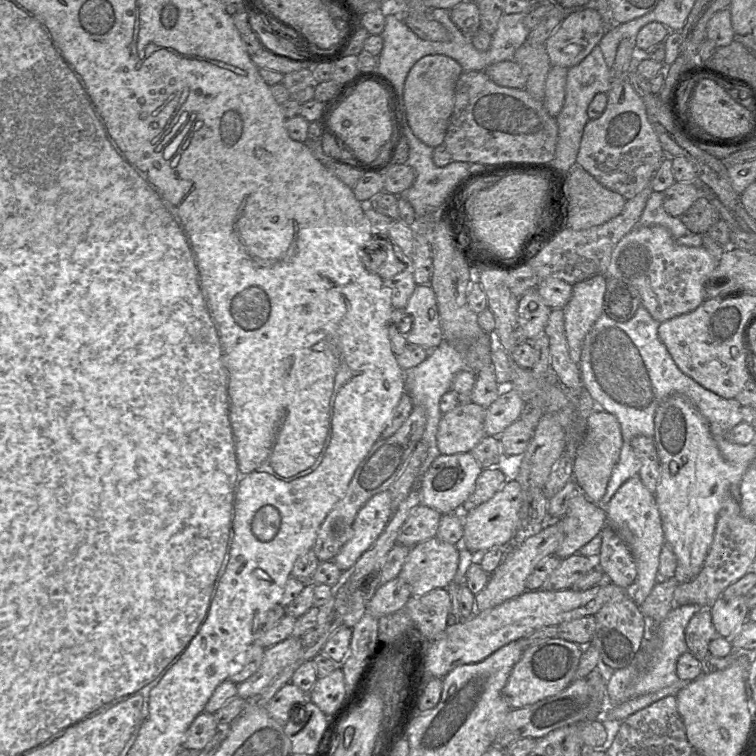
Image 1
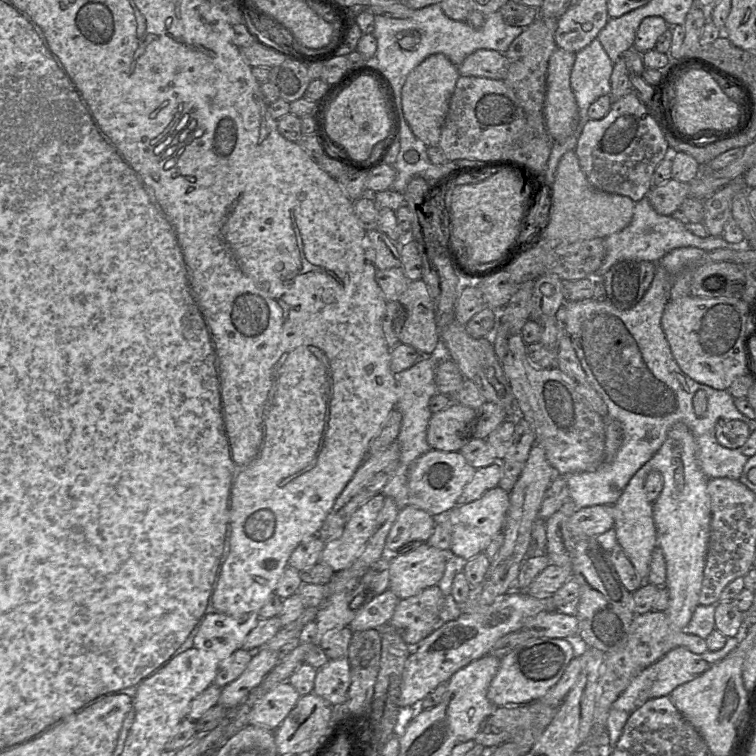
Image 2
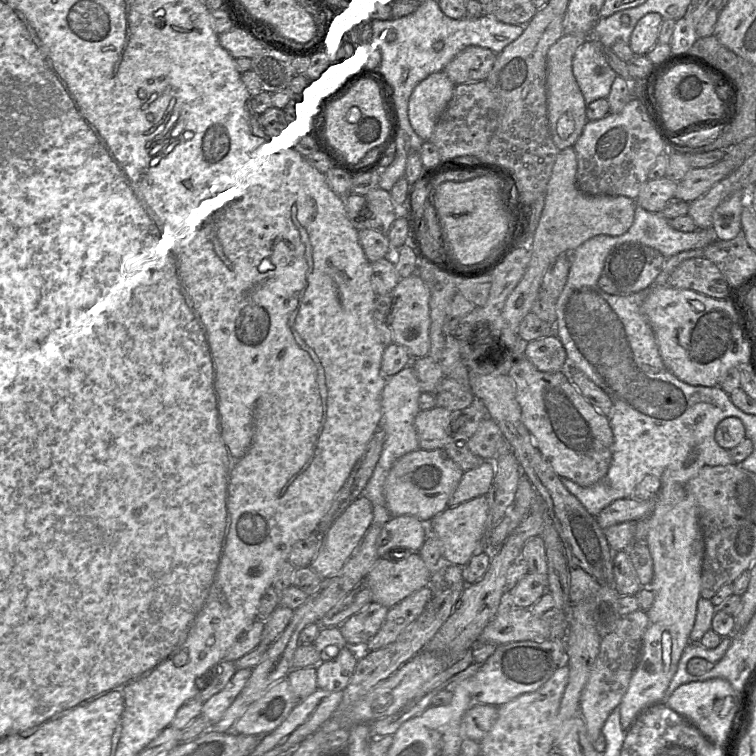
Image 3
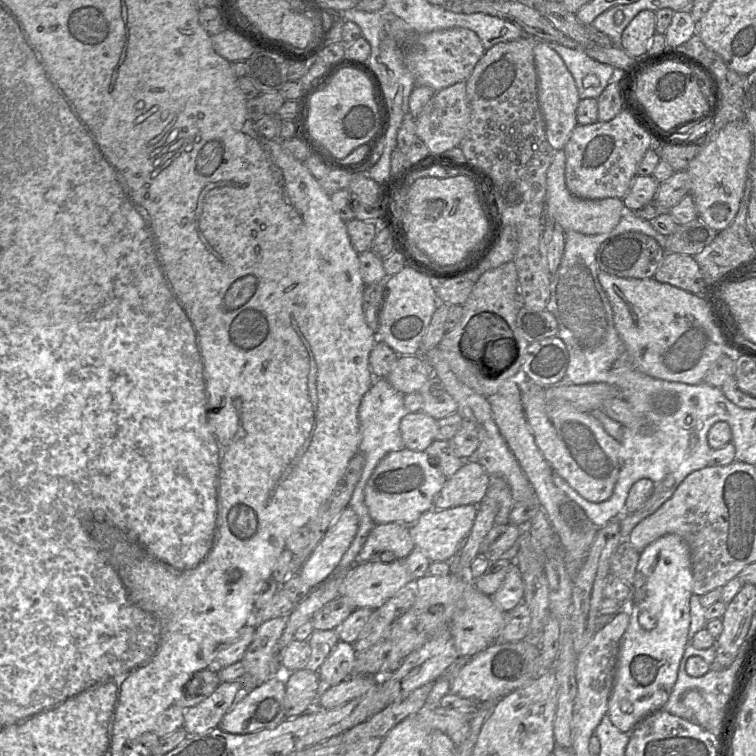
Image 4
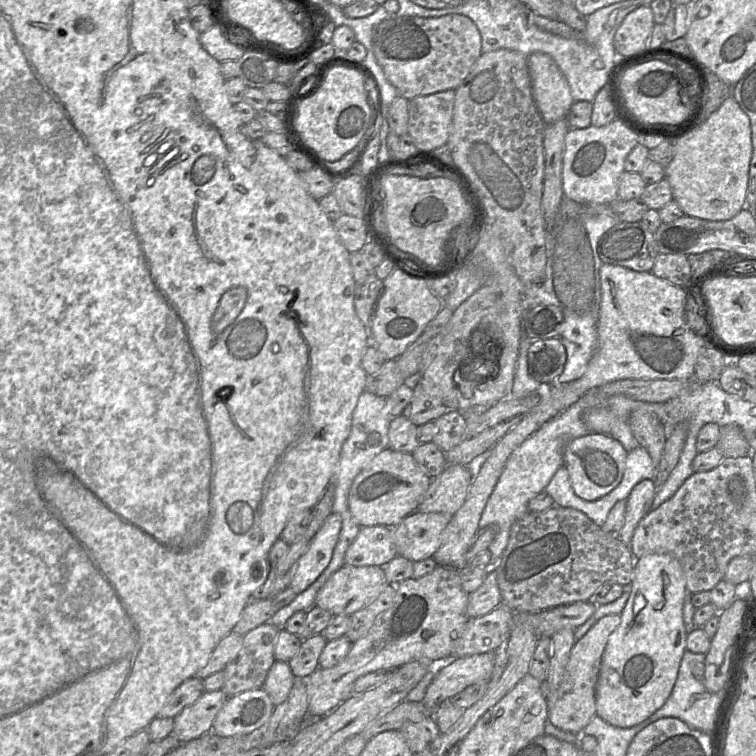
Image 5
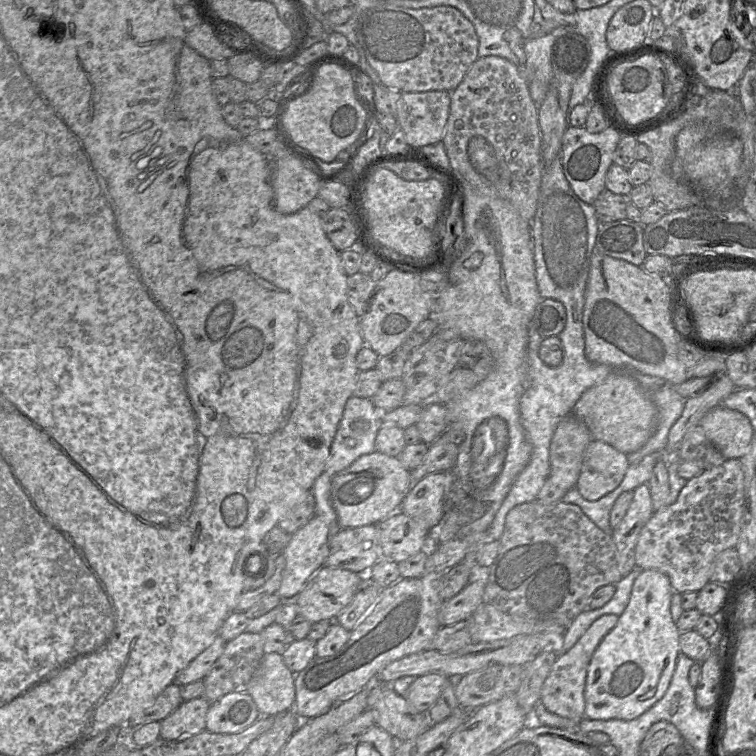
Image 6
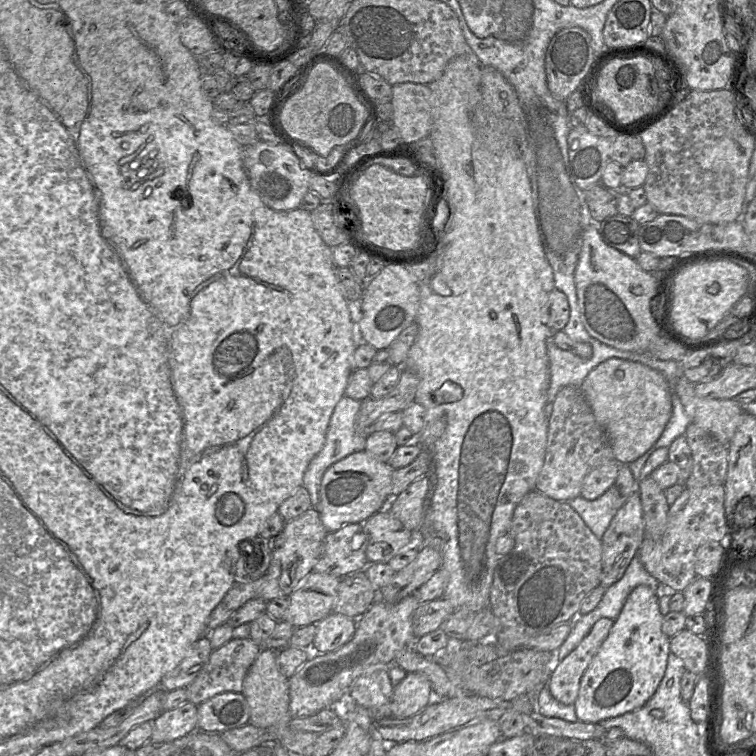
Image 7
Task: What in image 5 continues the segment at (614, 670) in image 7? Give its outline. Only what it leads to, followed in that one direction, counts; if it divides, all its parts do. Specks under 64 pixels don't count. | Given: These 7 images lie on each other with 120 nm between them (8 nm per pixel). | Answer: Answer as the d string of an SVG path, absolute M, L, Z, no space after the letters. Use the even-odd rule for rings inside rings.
M648 553L634 559L631 593L621 612L621 623L610 634L602 655L596 685L596 714L622 728L635 726L658 710L670 696L686 650L687 632L683 621L686 578L679 561L669 553Z

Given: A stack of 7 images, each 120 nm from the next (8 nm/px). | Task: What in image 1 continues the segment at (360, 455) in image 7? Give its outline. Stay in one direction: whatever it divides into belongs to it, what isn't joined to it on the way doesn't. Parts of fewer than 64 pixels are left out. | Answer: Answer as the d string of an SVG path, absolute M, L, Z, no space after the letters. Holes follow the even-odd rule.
M469 453L440 454L421 478L419 487L420 505L437 510L442 515L461 512L463 503L472 494L476 480L483 468Z

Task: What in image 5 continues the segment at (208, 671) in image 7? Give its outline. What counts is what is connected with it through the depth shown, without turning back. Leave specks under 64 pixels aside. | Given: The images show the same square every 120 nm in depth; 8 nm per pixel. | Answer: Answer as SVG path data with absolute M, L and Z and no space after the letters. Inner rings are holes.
M264 623L243 636L238 655L224 668L222 690L228 697L262 688L275 660L274 646L280 628Z

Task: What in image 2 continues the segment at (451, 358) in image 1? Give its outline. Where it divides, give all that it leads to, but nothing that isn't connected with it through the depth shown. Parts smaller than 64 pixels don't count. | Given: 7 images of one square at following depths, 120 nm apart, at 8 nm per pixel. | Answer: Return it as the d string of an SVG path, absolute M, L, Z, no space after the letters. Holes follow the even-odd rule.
M444 349L432 355L422 355L410 368L396 375L397 380L397 408L402 415L400 432L396 441L400 446L400 464L394 477L382 490L384 497L391 497L399 510L408 506L408 471L411 463L419 456L427 453L432 448L427 442L427 427L432 412L429 408L430 398L439 393L435 384L435 367L440 358L447 356Z

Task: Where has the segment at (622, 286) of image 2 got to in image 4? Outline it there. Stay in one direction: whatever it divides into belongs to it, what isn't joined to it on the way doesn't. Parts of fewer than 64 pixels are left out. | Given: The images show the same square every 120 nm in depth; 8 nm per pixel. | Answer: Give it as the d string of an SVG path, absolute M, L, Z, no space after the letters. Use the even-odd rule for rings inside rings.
M636 231L618 234L598 248L600 270L623 278L652 278L666 250L652 237Z

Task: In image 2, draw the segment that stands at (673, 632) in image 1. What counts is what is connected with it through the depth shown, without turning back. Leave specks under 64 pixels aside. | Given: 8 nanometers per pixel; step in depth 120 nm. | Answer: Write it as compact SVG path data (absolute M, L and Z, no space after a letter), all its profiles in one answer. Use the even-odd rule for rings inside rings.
M727 638L725 646L718 651L706 651L703 654L692 653L685 647L679 646L673 648L655 663L651 664L641 671L625 689L625 691L614 701L612 709L609 712L606 729L610 735L611 754L622 735L623 729L627 723L629 715L636 708L642 706L650 699L662 696L669 696L671 692L678 686L693 680L698 675L693 674L694 663L699 660L705 660L710 665L724 659L731 651L733 651L740 641L736 638Z

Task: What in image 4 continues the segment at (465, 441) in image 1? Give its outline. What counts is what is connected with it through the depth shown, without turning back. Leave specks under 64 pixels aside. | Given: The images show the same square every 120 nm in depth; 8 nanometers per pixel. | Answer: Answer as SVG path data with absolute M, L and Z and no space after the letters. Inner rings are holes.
M422 411L405 415L400 421L400 433L406 449L425 451L435 440L437 420Z

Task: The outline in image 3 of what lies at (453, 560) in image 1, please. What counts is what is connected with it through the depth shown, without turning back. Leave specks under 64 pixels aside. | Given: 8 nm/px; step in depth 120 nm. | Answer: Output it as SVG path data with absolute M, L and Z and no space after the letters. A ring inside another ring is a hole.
M416 552L395 561L378 558L363 581L371 591L372 602L391 608L414 592L429 586L431 574L420 554Z

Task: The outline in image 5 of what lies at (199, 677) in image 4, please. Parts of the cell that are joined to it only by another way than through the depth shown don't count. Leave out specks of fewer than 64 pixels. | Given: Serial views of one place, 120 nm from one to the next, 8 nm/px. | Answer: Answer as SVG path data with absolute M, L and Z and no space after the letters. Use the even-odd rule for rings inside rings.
M191 677L183 681L168 697L156 718L174 718L204 693L203 680Z

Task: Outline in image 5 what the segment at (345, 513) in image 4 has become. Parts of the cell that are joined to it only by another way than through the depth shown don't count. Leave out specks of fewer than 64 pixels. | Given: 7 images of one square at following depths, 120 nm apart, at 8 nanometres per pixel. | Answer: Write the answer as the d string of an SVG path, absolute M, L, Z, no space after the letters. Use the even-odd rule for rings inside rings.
M332 513L312 539L298 561L297 570L289 585L298 595L305 591L329 565L339 540L342 517Z

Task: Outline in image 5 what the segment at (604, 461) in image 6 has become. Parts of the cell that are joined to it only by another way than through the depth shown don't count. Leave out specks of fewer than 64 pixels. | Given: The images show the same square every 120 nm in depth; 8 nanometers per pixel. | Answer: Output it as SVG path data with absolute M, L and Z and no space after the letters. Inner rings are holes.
M591 433L569 440L563 451L563 465L576 495L587 501L597 500L611 492L621 481L627 451L607 434Z

